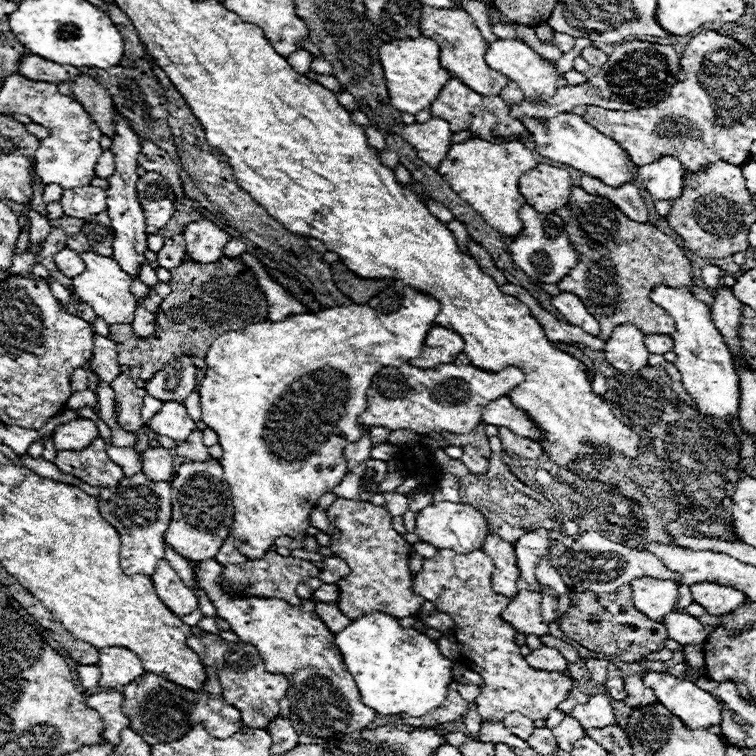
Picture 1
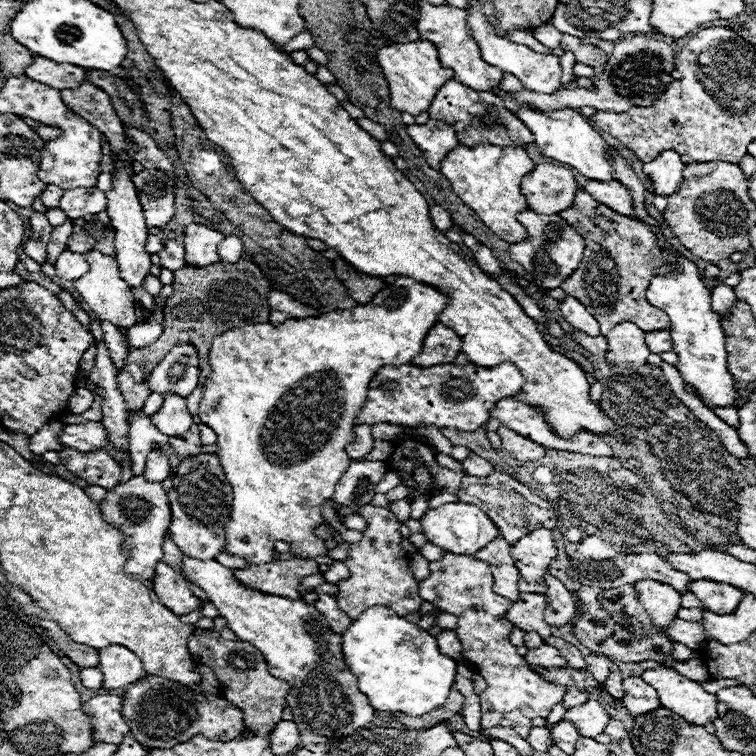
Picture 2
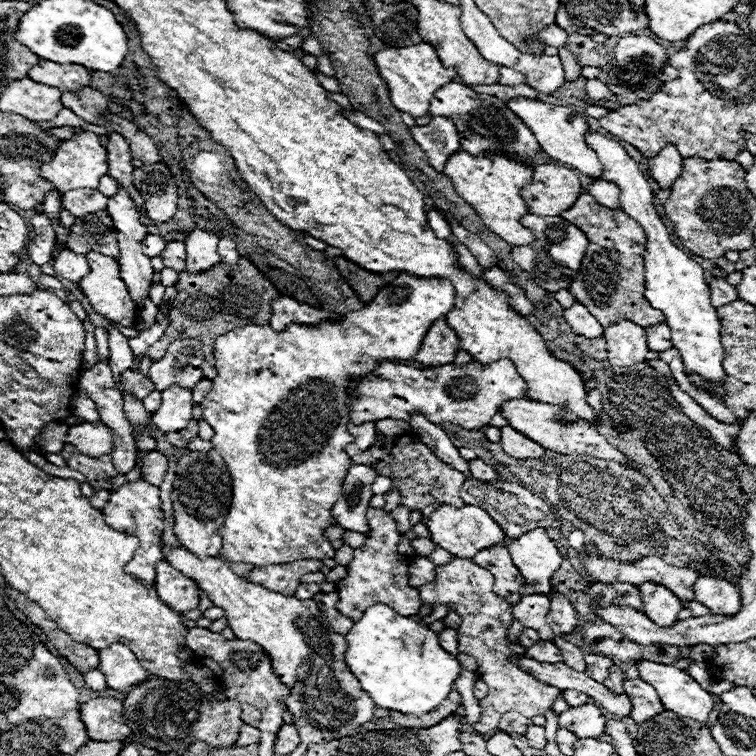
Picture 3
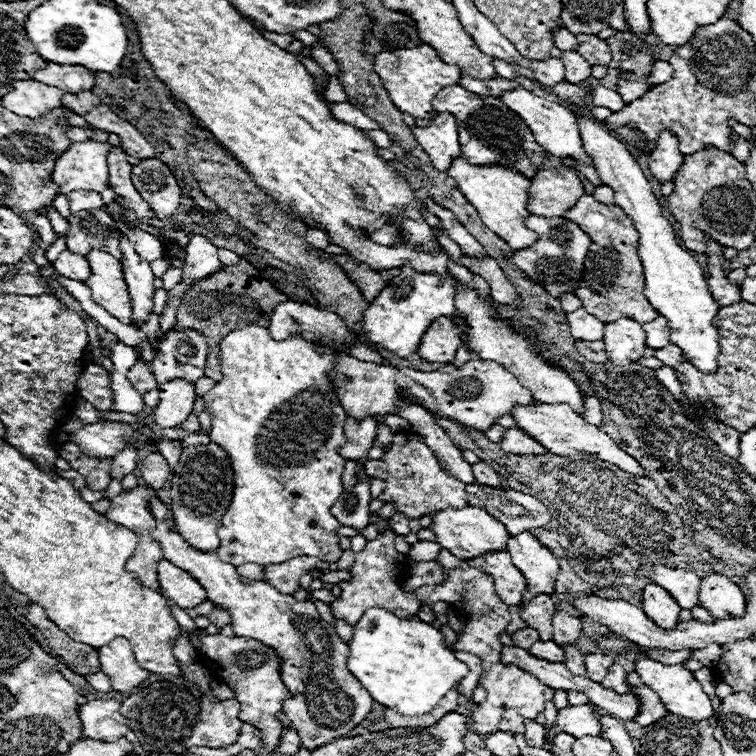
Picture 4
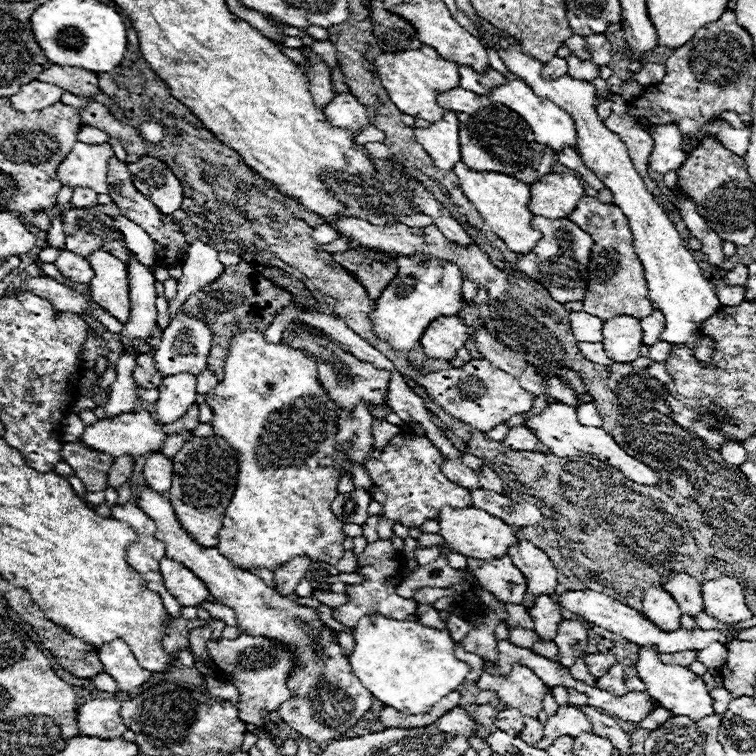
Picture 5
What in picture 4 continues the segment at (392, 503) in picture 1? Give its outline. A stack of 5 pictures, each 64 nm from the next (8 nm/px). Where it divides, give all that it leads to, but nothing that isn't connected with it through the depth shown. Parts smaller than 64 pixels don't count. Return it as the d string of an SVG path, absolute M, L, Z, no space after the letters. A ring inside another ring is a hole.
M396 512L392 518L390 518L390 524L392 524L392 530L400 536L406 536L410 532L408 528L408 518L402 514L402 512Z

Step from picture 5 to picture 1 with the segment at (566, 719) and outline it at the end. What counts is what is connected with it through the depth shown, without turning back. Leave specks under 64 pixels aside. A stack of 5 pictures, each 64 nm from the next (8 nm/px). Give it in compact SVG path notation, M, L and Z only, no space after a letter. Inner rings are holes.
M604 694L590 696L590 700L586 704L578 704L578 708L570 712L570 716L578 718L584 730L586 728L606 728L616 722L614 708Z

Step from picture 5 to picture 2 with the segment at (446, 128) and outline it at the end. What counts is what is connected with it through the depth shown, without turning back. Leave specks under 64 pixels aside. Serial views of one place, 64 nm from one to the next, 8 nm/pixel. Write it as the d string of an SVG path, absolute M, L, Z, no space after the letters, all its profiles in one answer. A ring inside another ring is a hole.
M430 118L426 124L408 126L406 132L414 140L414 144L424 152L426 162L434 170L440 170L440 162L444 160L444 156L458 144L454 128L442 120Z

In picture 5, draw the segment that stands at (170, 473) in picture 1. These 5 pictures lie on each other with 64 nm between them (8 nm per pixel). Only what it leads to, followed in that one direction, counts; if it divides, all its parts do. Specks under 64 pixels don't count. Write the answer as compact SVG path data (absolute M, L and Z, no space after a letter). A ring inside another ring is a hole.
M152 452L146 458L142 474L144 474L146 484L152 490L156 490L156 492L168 492L170 490L170 482L172 482L172 462L164 454Z

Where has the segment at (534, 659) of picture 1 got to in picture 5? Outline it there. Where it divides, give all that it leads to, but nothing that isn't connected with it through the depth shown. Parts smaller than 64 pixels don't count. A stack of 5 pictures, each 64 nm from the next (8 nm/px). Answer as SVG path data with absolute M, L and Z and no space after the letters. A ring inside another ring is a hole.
M538 640L530 650L532 650L532 652L538 652L540 656L546 656L546 658L550 658L550 660L560 660L560 650L556 648L554 642Z

